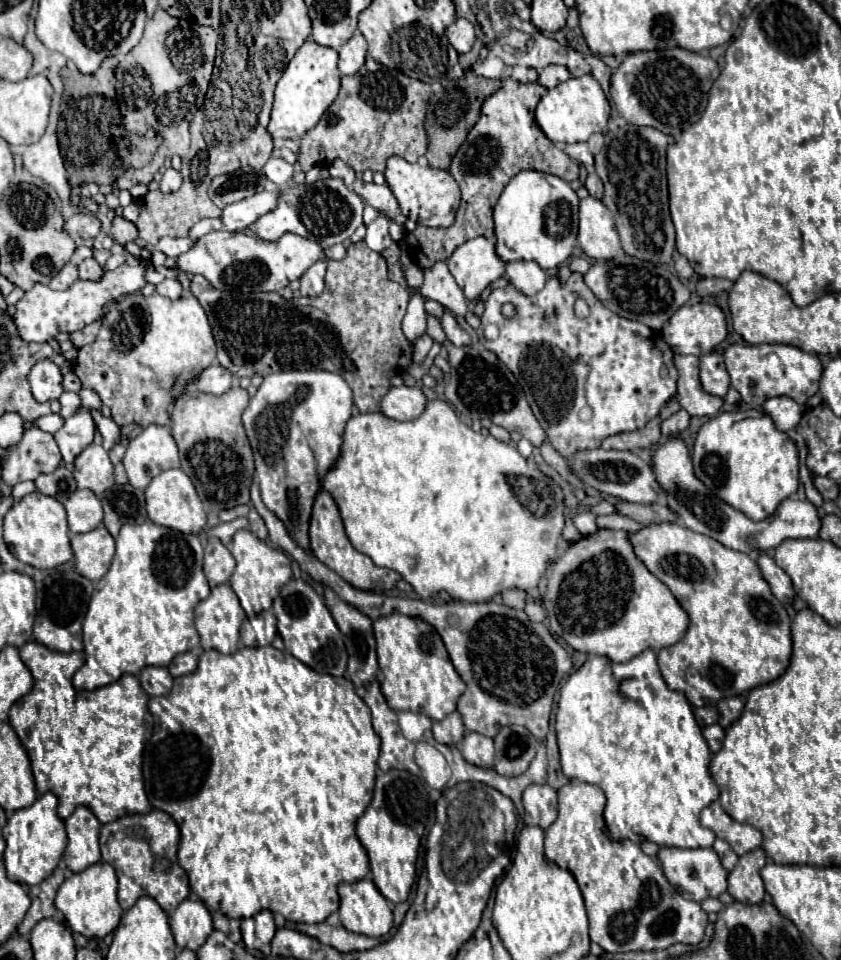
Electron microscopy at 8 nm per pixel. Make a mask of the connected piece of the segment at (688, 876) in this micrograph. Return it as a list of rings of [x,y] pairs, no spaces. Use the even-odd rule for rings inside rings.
[[[661,848],[659,850],[661,868],[671,882],[675,890],[679,890],[685,896],[691,896],[695,902],[703,902],[705,898],[719,898],[727,890],[727,870],[721,866],[719,856],[713,848],[695,848],[695,850],[683,850],[683,848]]]

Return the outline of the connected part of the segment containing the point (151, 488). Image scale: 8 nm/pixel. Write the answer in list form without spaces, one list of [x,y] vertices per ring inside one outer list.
[[[171,468],[171,470],[165,470],[159,476],[155,476],[151,480],[151,484],[145,488],[145,500],[147,500],[147,516],[151,522],[179,530],[183,534],[197,534],[199,530],[203,530],[203,526],[207,522],[203,504],[197,496],[197,490],[195,490],[191,478],[179,468]]]

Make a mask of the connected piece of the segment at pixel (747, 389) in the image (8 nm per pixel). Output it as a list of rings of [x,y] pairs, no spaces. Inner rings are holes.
[[[731,344],[725,352],[727,372],[731,376],[731,386],[741,394],[745,404],[761,406],[767,398],[789,396],[799,404],[805,404],[807,398],[817,394],[819,378],[823,366],[815,354],[803,352],[787,344]]]

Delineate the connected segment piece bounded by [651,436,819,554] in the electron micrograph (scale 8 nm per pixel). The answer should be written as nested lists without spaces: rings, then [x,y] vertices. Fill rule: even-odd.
[[[669,436],[667,442],[657,444],[653,448],[653,462],[651,470],[659,482],[659,486],[667,494],[667,506],[679,516],[681,524],[689,530],[707,534],[727,548],[739,550],[739,552],[767,552],[775,546],[779,546],[787,538],[815,538],[819,532],[819,516],[817,508],[807,502],[807,500],[797,500],[797,498],[787,498],[783,500],[775,514],[767,516],[761,522],[753,522],[747,518],[743,512],[735,510],[727,502],[723,502],[713,490],[709,490],[693,470],[693,460],[691,460],[691,450],[685,444],[683,438],[679,436]]]

